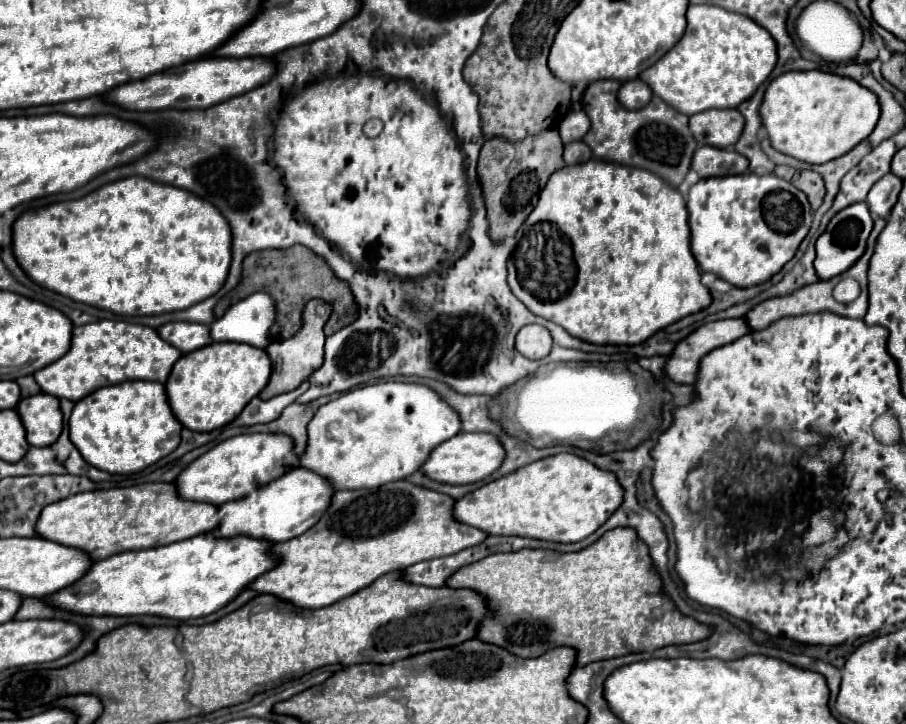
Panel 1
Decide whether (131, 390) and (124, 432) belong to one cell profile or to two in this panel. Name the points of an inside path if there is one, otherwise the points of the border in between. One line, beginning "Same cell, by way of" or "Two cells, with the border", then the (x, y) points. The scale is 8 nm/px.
Same cell, by way of (116, 420)

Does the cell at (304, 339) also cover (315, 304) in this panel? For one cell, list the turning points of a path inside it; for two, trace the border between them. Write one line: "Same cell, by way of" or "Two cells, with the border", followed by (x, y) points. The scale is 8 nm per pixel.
Same cell, by way of (312, 306)

